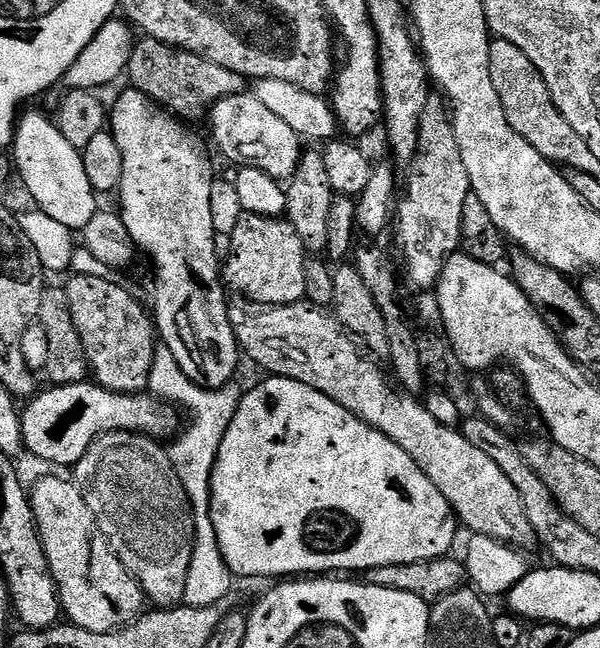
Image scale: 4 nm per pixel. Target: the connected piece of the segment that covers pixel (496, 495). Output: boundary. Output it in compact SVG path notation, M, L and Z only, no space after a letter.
M309 302L260 306L252 311L256 312L247 312L246 309L235 306L228 309L228 316L232 319L232 329L236 340L240 343L240 351L247 359L249 356L258 367L265 368L265 373L285 376L326 394L326 398L338 402L338 406L350 410L350 414L354 414L362 422L378 429L382 434L386 434L386 438L402 446L402 450L410 454L414 466L418 466L418 470L422 470L422 474L426 474L426 478L430 478L430 482L438 486L438 494L446 498L446 502L456 513L457 521L463 527L465 524L469 528L467 530L469 533L501 540L503 544L510 544L513 548L521 550L527 549L527 544L537 543L530 520L526 518L526 510L518 498L518 490L514 490L506 474L498 470L494 458L478 450L474 442L466 442L463 431L444 426L430 414L423 403L393 387L389 377L387 375L384 377L380 373L381 365L361 351L356 341L341 328L335 316L329 314L323 307L316 307Z

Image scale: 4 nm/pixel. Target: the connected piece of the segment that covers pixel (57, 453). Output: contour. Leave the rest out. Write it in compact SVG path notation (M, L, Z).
M95 382L48 386L45 392L37 391L25 404L28 405L25 408L23 405L20 412L24 447L38 459L52 464L75 466L97 436L105 432L138 432L164 442L182 428L181 413L173 405L151 394L111 392Z

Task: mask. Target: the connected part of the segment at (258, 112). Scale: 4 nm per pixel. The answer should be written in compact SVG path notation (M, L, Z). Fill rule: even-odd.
M255 94L222 98L208 113L206 124L212 127L212 140L217 150L236 166L257 168L281 182L291 180L302 155L300 135L290 130L278 114L266 110Z

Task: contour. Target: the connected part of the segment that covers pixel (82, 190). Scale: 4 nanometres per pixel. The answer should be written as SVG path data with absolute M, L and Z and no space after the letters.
M25 111L19 117L16 134L10 145L10 156L14 161L15 175L18 180L20 176L29 198L33 200L31 203L37 209L44 211L55 221L62 222L63 226L71 230L83 230L86 222L90 222L90 218L94 218L94 214L98 211L98 204L96 204L98 194L90 186L90 178L86 178L86 166L81 149L70 146L70 142L62 138L55 119L48 117L47 120L40 112L27 112Z

